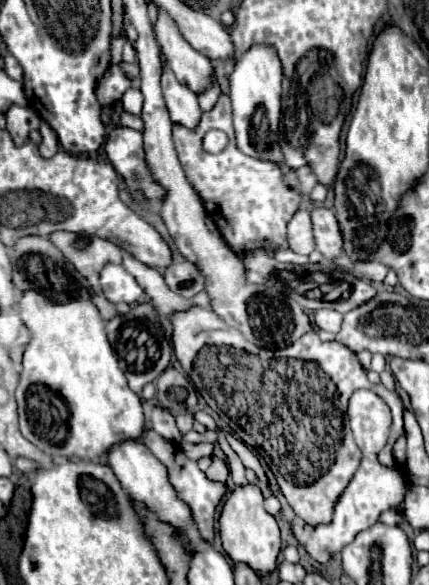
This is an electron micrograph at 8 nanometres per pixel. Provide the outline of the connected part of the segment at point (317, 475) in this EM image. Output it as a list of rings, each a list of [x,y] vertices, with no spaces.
[[[192,307],[184,313],[170,315],[174,323],[174,353],[182,363],[184,371],[192,379],[194,387],[206,399],[206,403],[220,415],[222,421],[230,425],[234,435],[242,439],[250,449],[254,449],[274,473],[280,491],[294,509],[294,513],[310,525],[328,523],[332,517],[332,507],[350,477],[354,475],[356,465],[360,463],[360,449],[354,443],[350,425],[348,425],[348,399],[356,389],[372,389],[382,399],[390,399],[394,429],[402,431],[402,415],[396,409],[402,409],[396,393],[388,391],[382,383],[372,385],[366,377],[366,371],[356,359],[356,353],[350,347],[338,341],[320,341],[320,337],[310,331],[290,347],[270,351],[248,343],[246,337],[228,327],[212,309]]]

